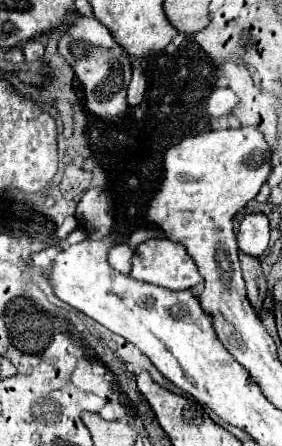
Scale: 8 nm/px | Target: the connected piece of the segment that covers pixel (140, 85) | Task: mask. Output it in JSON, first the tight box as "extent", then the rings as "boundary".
{"extent":[128,69,146,105],"boundary":[[[134,69],[132,71],[132,81],[128,85],[128,105],[138,105],[144,97],[146,91],[146,75],[142,69]]]}

